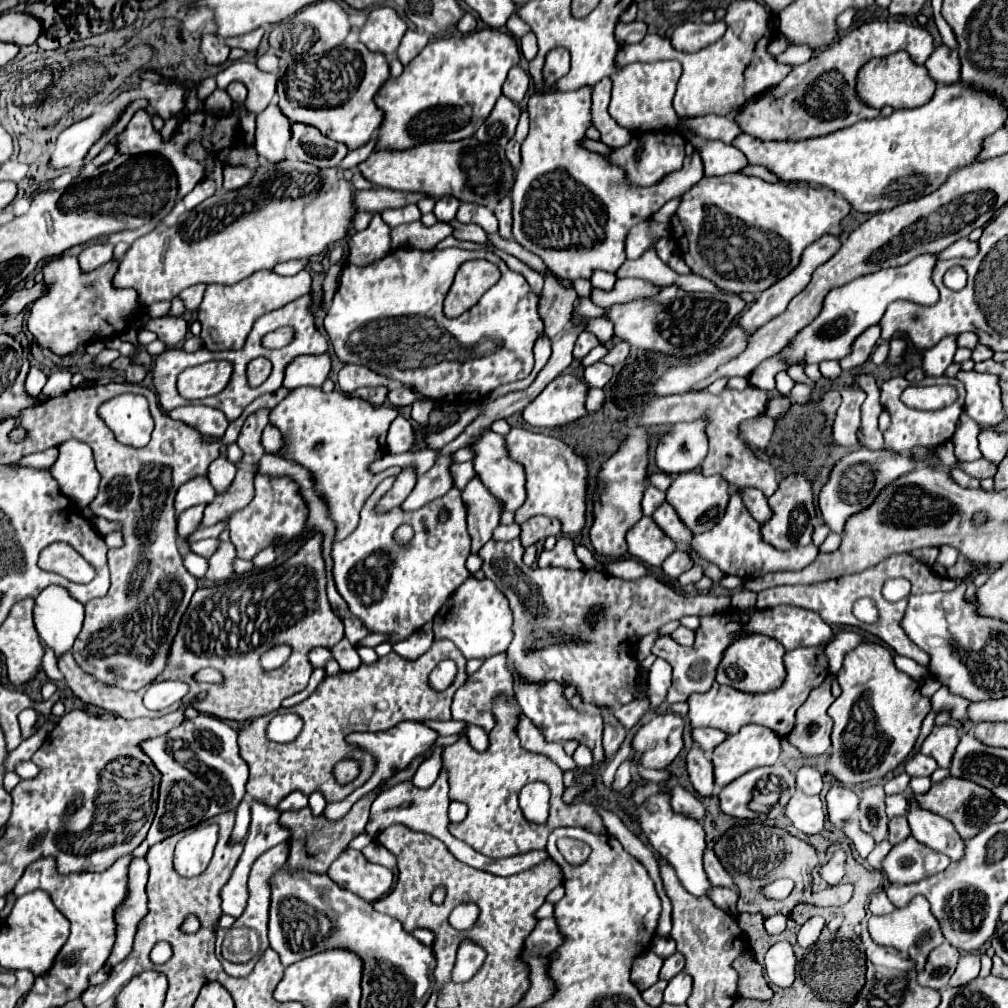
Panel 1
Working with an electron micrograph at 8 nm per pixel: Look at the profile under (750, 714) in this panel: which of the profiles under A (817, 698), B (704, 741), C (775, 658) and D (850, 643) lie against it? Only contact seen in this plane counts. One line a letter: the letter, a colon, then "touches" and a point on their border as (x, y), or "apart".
A: touches (804, 701)
B: touches (712, 728)
C: touches (758, 692)
D: touches (827, 659)

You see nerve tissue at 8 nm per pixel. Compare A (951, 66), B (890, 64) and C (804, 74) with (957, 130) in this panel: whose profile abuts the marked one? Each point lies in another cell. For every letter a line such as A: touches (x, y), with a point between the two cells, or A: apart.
A: touches (948, 84)
B: touches (920, 105)
C: touches (808, 137)

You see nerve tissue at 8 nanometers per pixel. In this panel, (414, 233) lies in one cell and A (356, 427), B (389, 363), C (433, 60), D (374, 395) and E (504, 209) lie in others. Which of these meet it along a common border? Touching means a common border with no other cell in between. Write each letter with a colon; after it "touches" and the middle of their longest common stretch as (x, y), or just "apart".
A: apart
B: touches (413, 248)
C: apart
D: apart
E: apart

